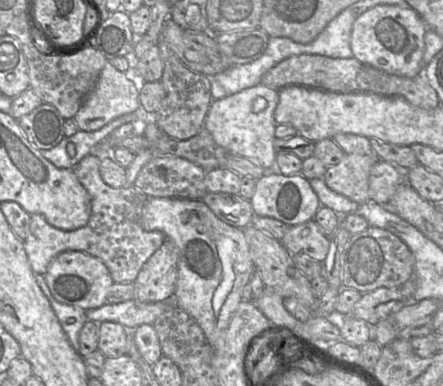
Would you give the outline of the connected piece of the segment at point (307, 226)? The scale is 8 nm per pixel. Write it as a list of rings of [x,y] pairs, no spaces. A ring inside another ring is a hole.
[[[314,220],[290,226],[281,243],[291,253],[306,254],[323,263],[329,251],[329,237]]]

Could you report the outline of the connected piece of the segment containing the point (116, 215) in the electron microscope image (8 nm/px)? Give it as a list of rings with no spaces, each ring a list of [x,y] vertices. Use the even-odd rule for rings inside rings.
[[[101,154],[86,155],[73,169],[80,183],[91,198],[91,216],[86,226],[65,231],[50,225],[41,214],[31,214],[28,235],[23,241],[24,248],[34,273],[44,275],[48,265],[58,254],[65,251],[81,251],[99,258],[108,268],[114,283],[134,283],[147,260],[162,246],[166,235],[161,231],[146,231],[140,225],[140,218],[148,196],[135,186],[112,188],[100,174]]]

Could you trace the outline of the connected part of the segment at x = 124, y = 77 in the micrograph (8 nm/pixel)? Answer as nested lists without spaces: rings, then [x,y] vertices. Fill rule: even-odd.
[[[108,61],[98,79],[74,116],[78,129],[92,132],[99,130],[115,118],[135,112],[141,108],[139,101],[139,81],[131,73],[117,70]]]

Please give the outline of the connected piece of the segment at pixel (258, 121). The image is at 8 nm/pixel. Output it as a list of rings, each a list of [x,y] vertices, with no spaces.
[[[263,84],[243,89],[235,94],[213,100],[207,112],[204,127],[227,153],[246,157],[257,162],[266,171],[271,171],[275,169],[277,155],[273,144],[277,125],[274,112],[278,100],[278,90]]]

